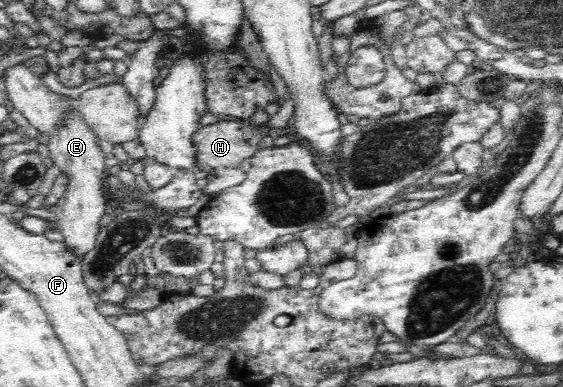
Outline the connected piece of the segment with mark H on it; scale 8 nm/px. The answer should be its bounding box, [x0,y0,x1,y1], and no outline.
[192,119,265,176]

